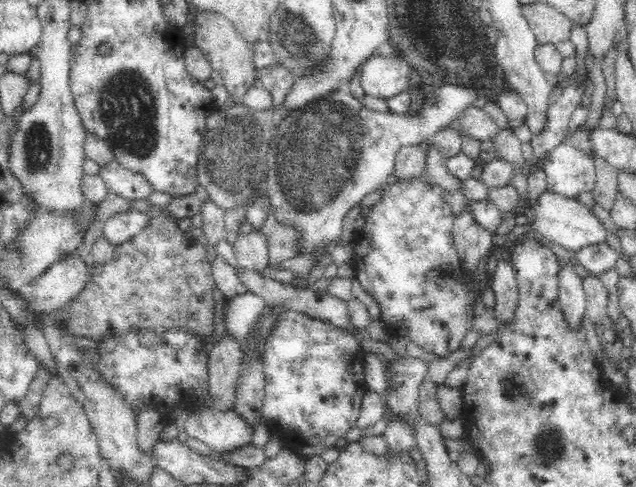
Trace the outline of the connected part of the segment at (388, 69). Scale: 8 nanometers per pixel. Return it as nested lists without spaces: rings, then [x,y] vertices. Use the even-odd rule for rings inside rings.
[[[381,51],[368,57],[360,65],[359,87],[364,95],[388,98],[407,89],[407,64],[383,54]]]

